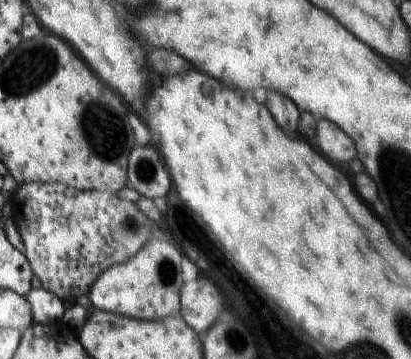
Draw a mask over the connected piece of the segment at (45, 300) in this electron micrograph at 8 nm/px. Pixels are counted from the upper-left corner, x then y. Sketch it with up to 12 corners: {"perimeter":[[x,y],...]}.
{"perimeter":[[41,287],[26,297],[34,323],[62,320],[67,303]]}

